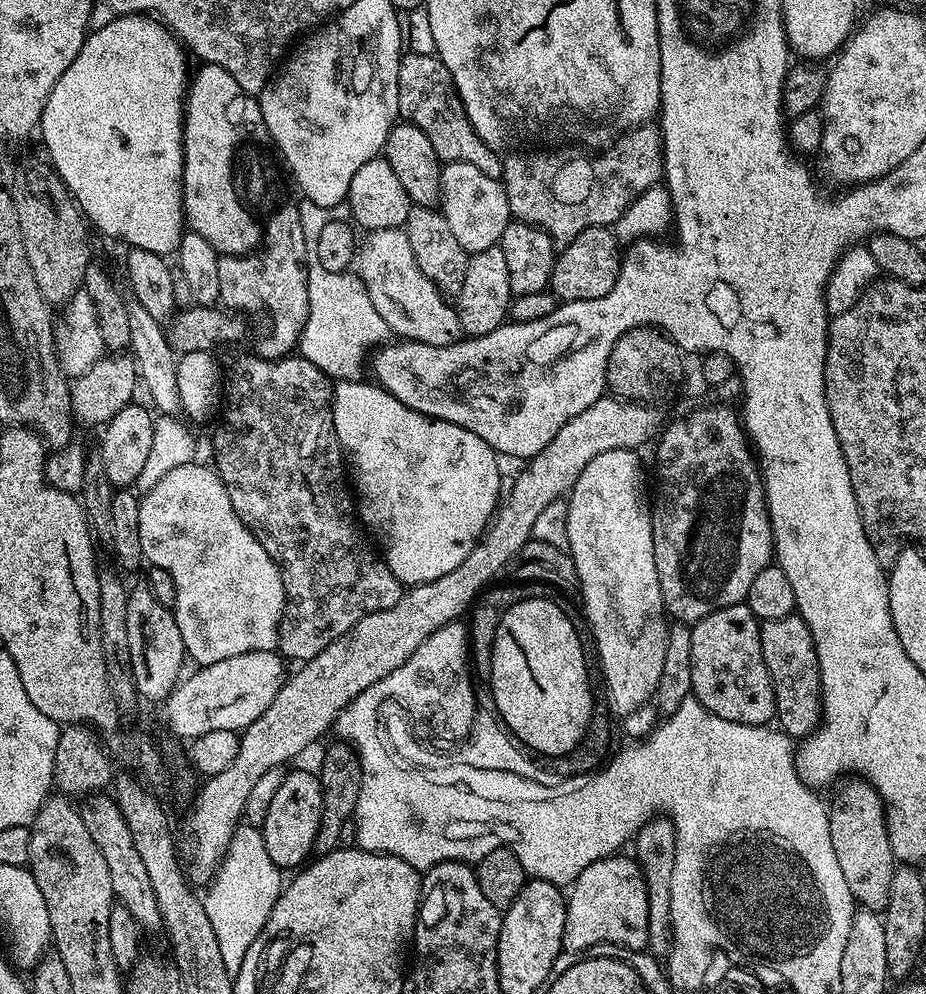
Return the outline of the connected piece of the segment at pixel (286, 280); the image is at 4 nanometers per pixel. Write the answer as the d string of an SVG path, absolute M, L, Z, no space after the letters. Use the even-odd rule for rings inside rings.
M281 206L268 217L262 228L260 243L251 252L245 256L221 255L218 259L219 303L256 323L256 337L252 340L251 351L263 360L282 360L295 353L310 314L310 238L302 230L299 207L288 207Z

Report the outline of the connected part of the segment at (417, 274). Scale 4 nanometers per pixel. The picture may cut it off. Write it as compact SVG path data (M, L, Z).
M403 228L374 230L367 233L359 241L354 268L370 294L370 302L374 302L374 310L382 314L382 322L386 322L389 333L396 335L397 332L400 335L397 337L404 340L417 340L420 344L430 346L446 346L461 339L460 319L456 316L455 307L449 303L440 289L430 282L430 278L422 274L418 258L414 258L414 250L410 250L410 238L404 233Z

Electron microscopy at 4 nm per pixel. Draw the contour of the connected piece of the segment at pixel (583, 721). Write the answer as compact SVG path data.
M530 598L510 606L496 631L491 662L494 712L525 749L537 754L557 754L570 752L580 745L592 717L592 687L588 684L578 635L555 599Z

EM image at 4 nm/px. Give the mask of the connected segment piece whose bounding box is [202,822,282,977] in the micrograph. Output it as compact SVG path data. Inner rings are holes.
M237 824L226 846L226 854L216 867L216 875L207 885L205 892L208 893L202 896L206 918L210 918L210 926L214 926L214 934L218 937L222 962L233 977L242 970L246 950L250 950L254 938L262 934L262 926L266 926L270 910L274 910L282 891L280 876L282 869L270 859L270 854L266 854L263 831L255 824Z

